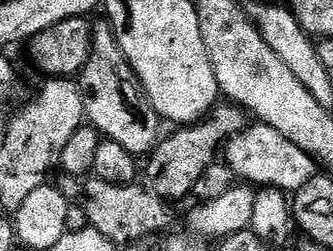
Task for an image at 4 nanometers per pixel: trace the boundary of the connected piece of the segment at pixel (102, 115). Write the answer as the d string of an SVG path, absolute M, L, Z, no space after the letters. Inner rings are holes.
M106 20L94 22L91 30L91 54L77 75L77 80L83 96L85 118L91 128L106 140L121 143L121 147L125 147L125 151L130 153L147 155L154 150L161 140L161 118L147 100L139 77L121 51L115 33Z

